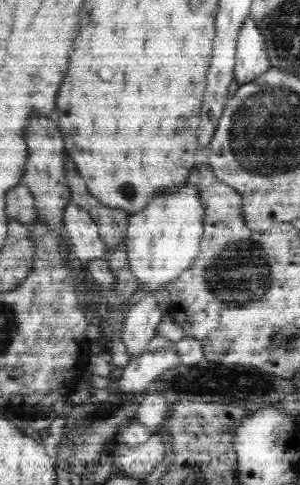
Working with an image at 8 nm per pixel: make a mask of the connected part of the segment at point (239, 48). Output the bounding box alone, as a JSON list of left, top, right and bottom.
[233,18,270,85]

